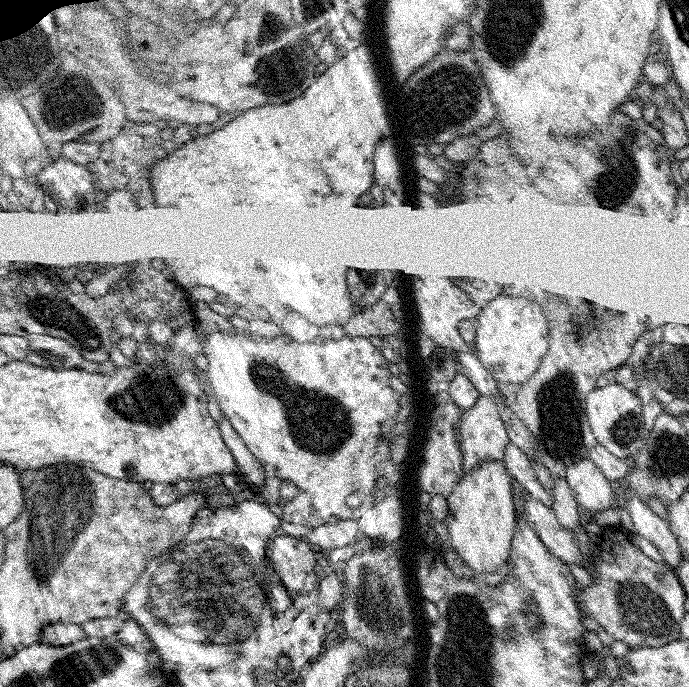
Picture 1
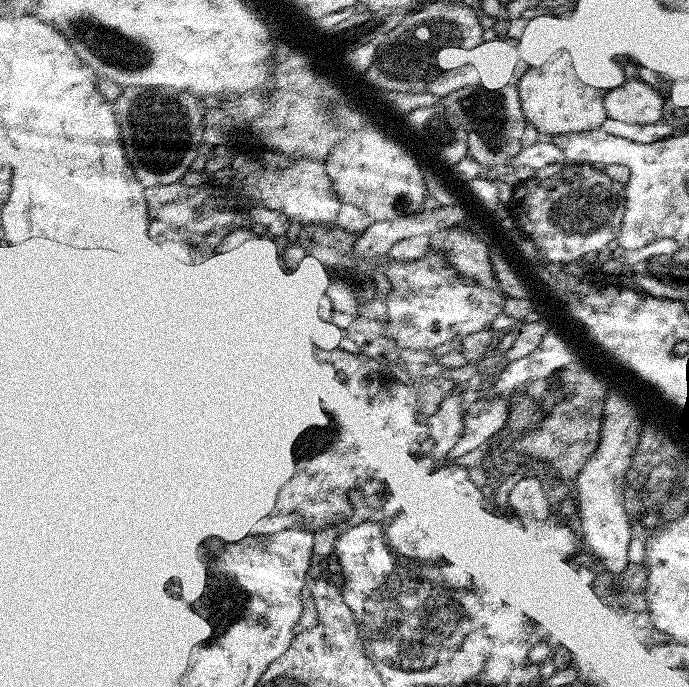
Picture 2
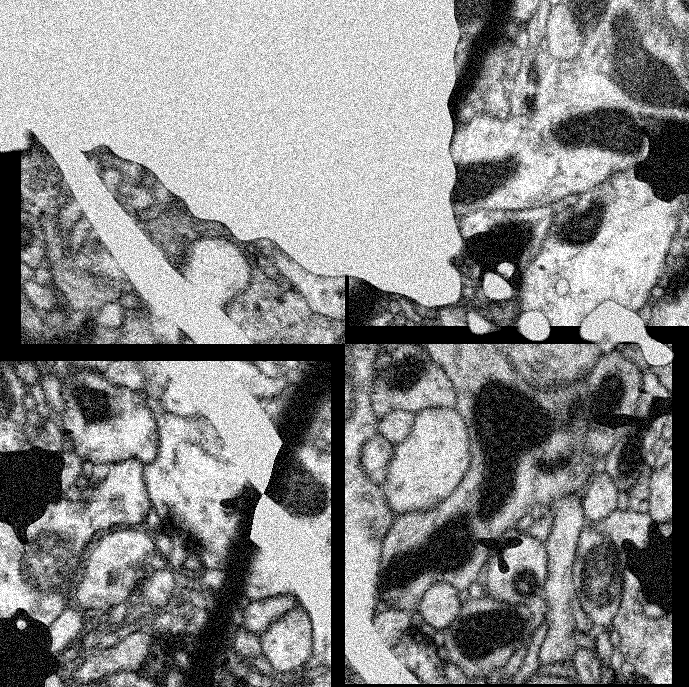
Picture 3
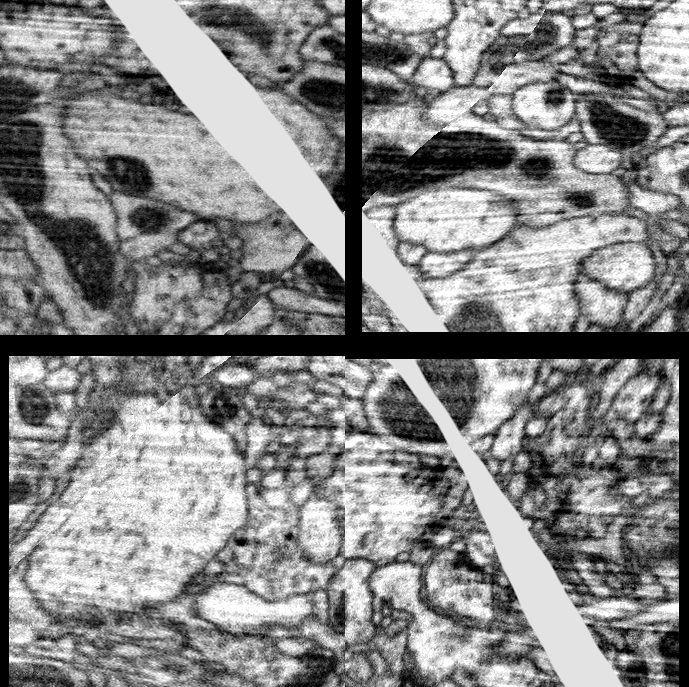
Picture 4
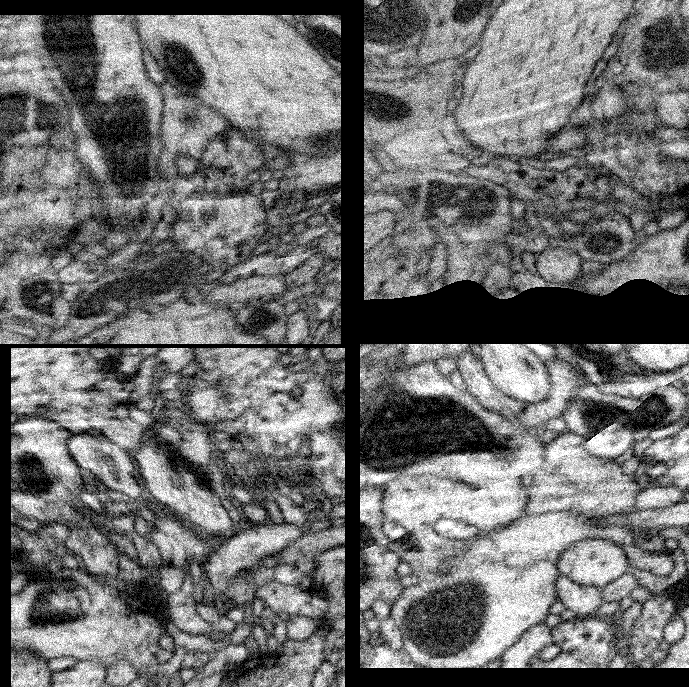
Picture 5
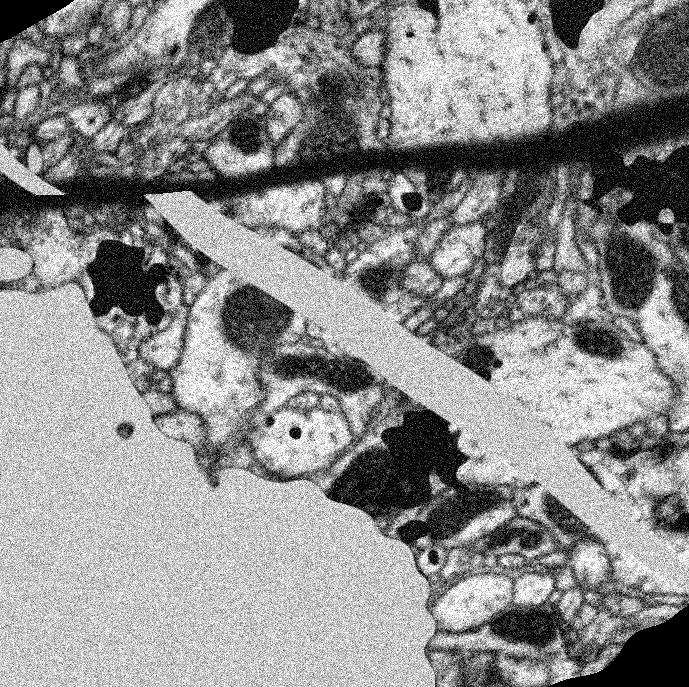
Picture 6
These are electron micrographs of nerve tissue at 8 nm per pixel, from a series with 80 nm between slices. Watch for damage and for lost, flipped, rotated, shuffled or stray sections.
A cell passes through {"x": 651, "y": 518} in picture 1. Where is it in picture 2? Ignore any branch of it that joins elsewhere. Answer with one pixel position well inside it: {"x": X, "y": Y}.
{"x": 545, "y": 153}

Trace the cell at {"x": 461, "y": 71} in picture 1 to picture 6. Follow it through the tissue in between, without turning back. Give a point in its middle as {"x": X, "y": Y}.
{"x": 586, "y": 307}

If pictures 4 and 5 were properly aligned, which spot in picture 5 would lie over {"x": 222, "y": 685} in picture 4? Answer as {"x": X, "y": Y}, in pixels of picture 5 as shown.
{"x": 596, "y": 191}

